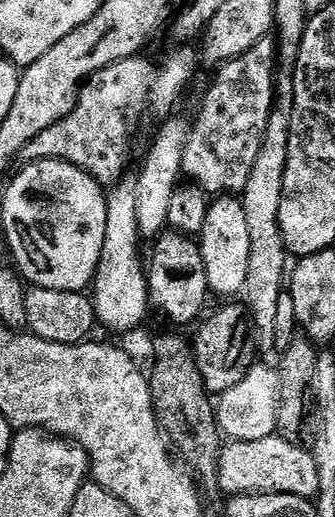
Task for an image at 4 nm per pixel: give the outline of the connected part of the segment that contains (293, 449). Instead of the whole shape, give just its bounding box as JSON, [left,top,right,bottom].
[216,435,318,499]

